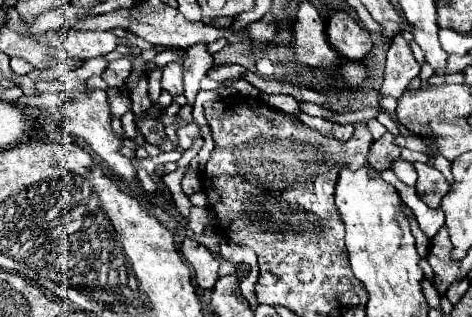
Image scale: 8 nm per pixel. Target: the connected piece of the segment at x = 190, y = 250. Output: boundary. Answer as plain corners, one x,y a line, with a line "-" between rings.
186,238
182,244
182,254
194,266
194,270
198,274
198,286
214,288
216,280
220,278
220,272
218,272
220,264
218,264
218,260
214,260
214,256
208,252
208,248

